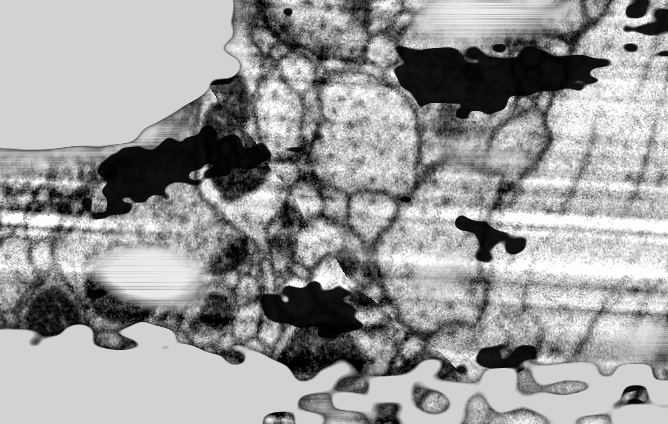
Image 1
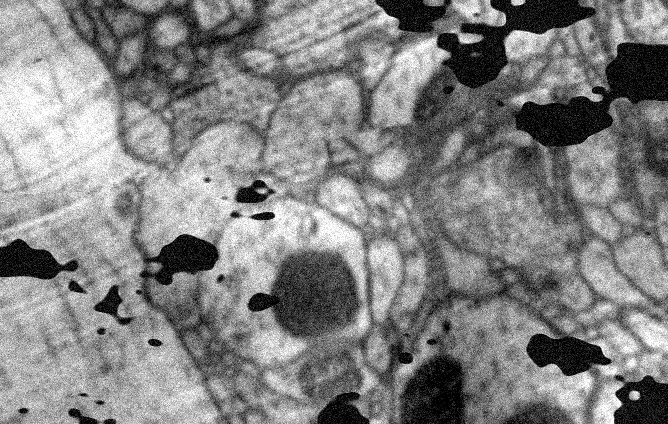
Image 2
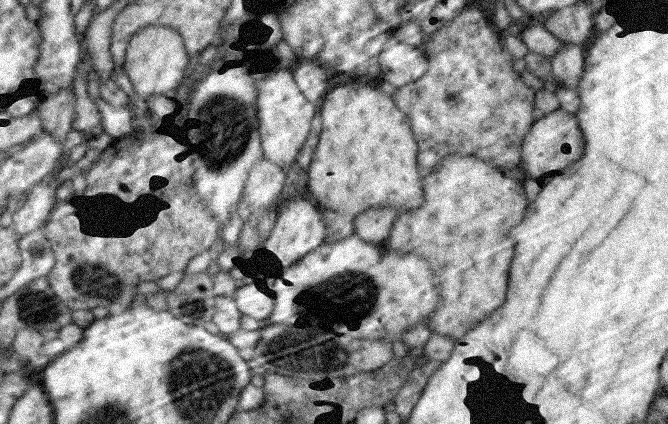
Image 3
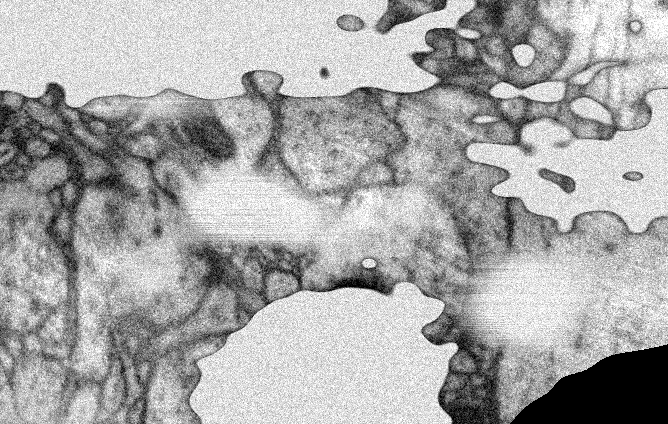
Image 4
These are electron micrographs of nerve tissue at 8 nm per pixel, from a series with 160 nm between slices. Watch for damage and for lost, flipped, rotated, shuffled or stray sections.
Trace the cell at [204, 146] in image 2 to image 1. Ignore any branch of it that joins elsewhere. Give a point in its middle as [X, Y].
[428, 260]

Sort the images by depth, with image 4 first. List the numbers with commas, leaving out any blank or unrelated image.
4, 2, 3, 1

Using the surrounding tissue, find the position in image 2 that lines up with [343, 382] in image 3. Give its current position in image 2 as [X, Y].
[300, 401]

